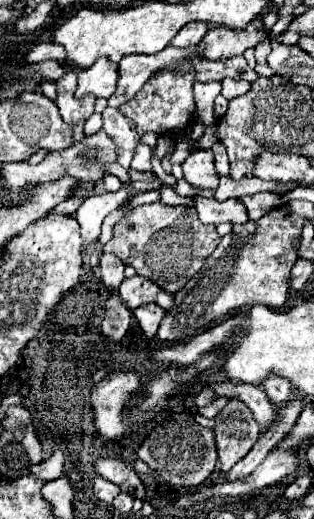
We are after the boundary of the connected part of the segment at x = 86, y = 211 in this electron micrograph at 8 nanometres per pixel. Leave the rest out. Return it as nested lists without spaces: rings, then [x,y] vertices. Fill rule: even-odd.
[[[121,186],[119,192],[107,192],[101,196],[91,196],[87,200],[83,200],[81,208],[75,212],[77,222],[81,224],[81,236],[83,236],[83,252],[97,242],[99,232],[101,232],[101,222],[105,220],[107,214],[111,214],[113,210],[117,210],[119,206],[123,206],[129,198],[131,188],[129,186]]]

